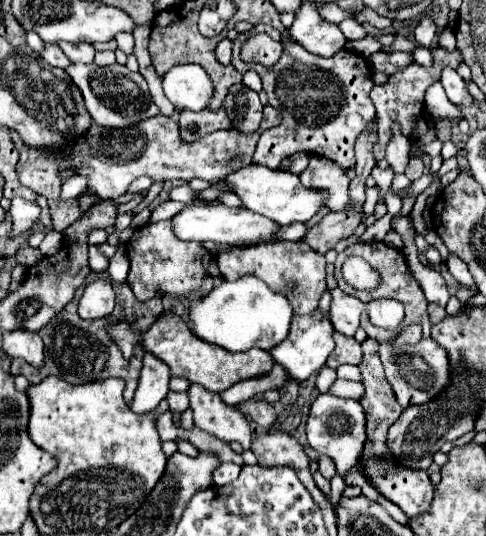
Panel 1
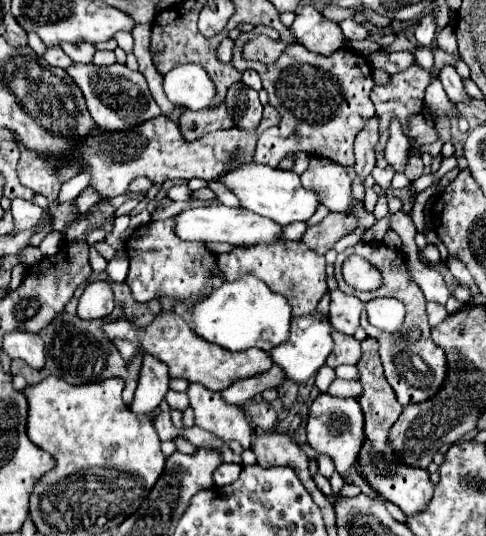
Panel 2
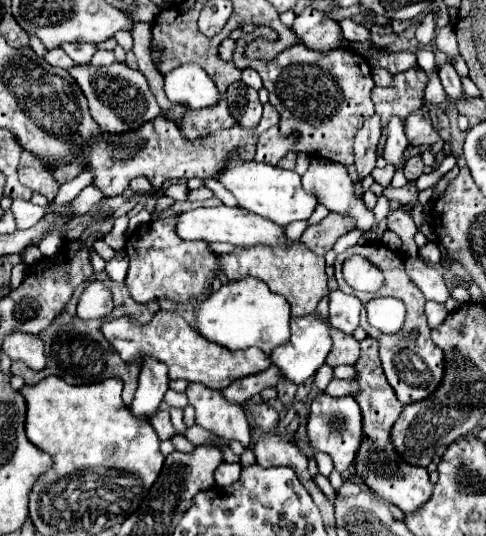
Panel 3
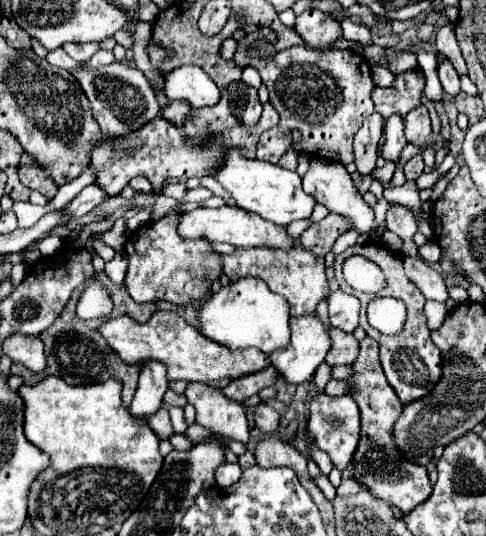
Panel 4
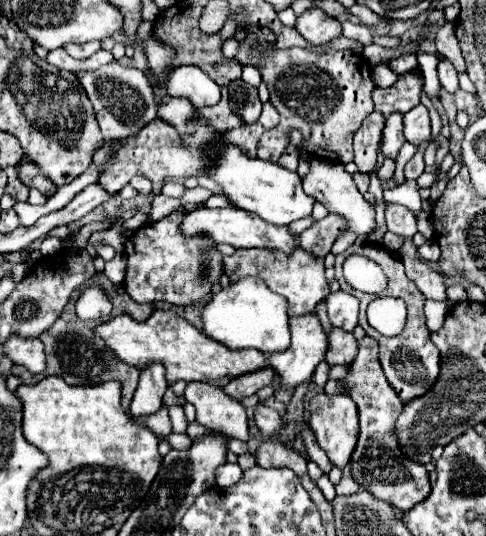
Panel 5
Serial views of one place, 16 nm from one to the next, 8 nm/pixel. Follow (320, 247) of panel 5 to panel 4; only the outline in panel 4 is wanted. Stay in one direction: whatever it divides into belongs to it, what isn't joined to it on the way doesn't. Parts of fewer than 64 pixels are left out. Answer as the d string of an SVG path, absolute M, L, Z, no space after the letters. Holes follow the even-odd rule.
M328 214L324 220L312 224L300 236L300 244L304 244L304 248L316 256L326 256L332 250L332 244L336 242L336 238L344 234L348 228L350 228L350 222L344 216Z

